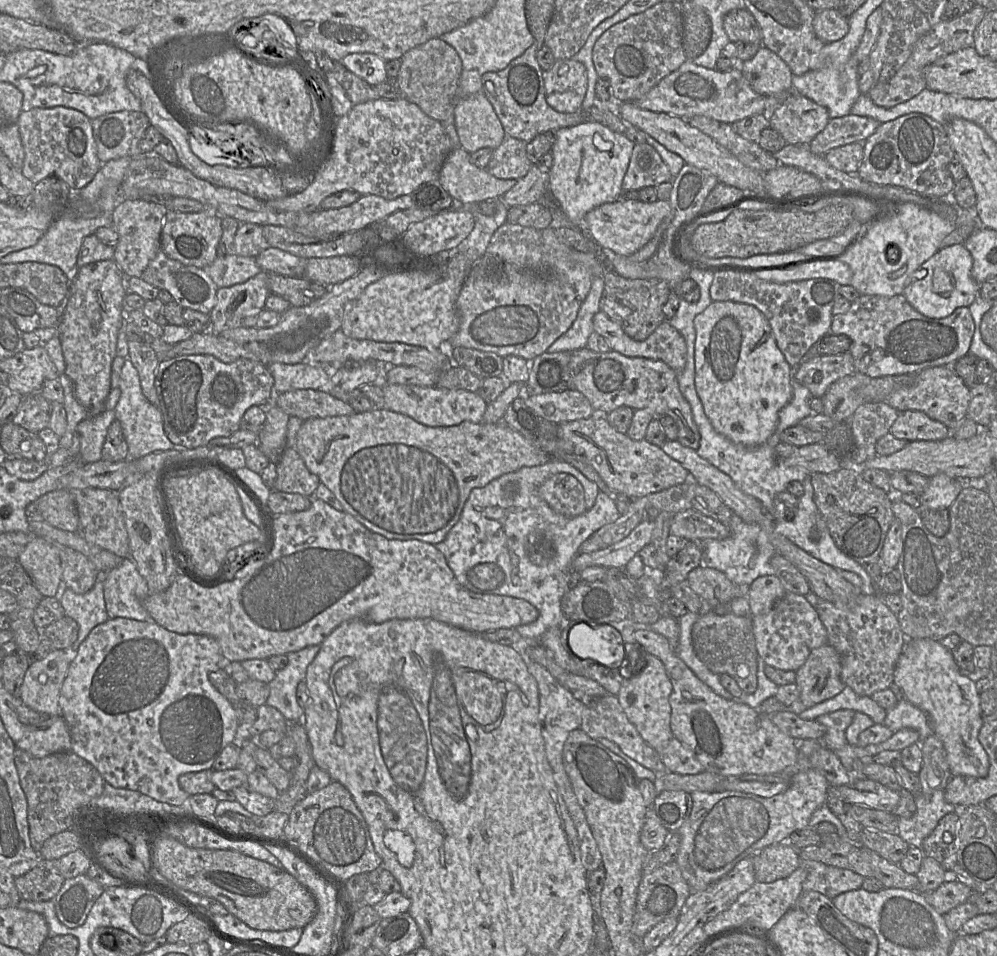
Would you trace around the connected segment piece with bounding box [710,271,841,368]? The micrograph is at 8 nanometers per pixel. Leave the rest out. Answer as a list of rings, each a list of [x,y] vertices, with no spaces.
[[[720,271],[714,273],[710,286],[712,301],[733,301],[756,307],[767,318],[786,361],[796,368],[812,346],[830,333],[832,309],[841,296],[841,285],[826,278],[814,278],[788,283],[768,282],[754,273]]]

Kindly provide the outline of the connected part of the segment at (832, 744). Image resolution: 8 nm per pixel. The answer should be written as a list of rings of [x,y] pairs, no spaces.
[[[837,710],[818,716],[815,720],[826,728],[825,734],[819,738],[821,745],[830,749],[840,760],[845,769],[852,775],[854,759],[843,749],[847,743],[845,731],[851,724],[856,711]]]

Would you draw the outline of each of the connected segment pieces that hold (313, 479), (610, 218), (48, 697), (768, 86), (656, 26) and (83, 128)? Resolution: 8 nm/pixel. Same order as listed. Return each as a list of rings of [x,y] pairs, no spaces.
[[[288,447],[276,462],[274,490],[314,498],[320,479],[309,471],[295,447]]]
[[[618,200],[605,203],[588,212],[583,226],[587,235],[611,255],[629,256],[644,247],[654,236],[661,221],[671,212],[669,200],[644,203],[640,200]]]
[[[52,649],[43,659],[31,660],[20,687],[22,702],[37,712],[61,715],[60,690],[76,652]]]
[[[761,45],[755,56],[739,62],[739,68],[755,92],[762,95],[783,95],[793,91],[793,73],[786,62]]]
[[[662,1],[606,30],[594,45],[593,63],[599,78],[608,79],[618,103],[644,97],[687,58],[683,48],[682,3]]]
[[[64,106],[34,107],[21,111],[16,124],[24,149],[21,173],[33,184],[48,176],[56,176],[72,190],[80,190],[94,179],[102,166],[91,119],[76,109]]]

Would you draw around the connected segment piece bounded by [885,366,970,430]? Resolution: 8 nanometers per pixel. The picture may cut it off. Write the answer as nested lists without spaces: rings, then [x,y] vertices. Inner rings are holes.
[[[936,366],[923,369],[914,375],[911,384],[895,390],[885,401],[899,412],[906,410],[922,411],[930,418],[953,430],[967,416],[970,387],[955,373],[952,366]]]

